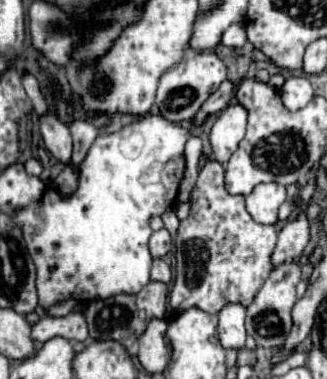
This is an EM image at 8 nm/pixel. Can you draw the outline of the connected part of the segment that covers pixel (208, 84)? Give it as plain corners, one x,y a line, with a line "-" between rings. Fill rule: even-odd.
195,52
185,56
181,62
163,72
157,88
157,106
167,120
185,122
191,120
201,104
219,88
219,84
227,78
225,62
215,52

